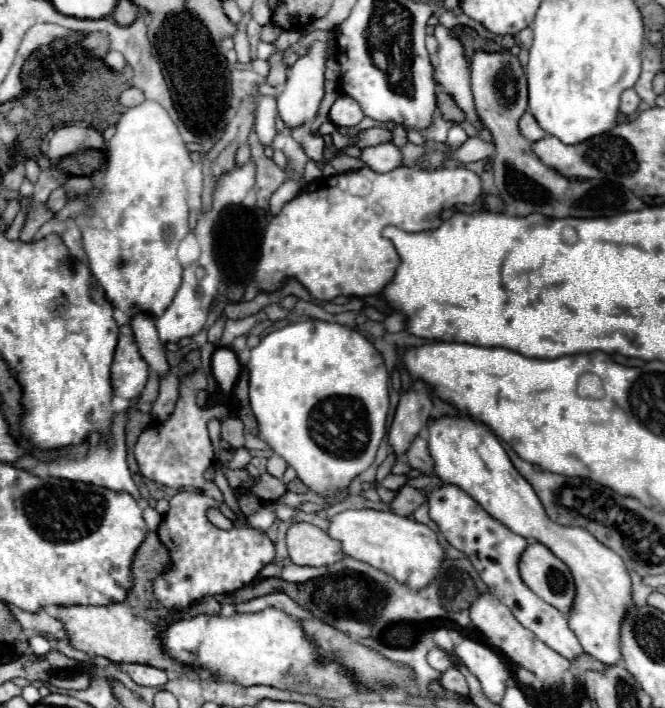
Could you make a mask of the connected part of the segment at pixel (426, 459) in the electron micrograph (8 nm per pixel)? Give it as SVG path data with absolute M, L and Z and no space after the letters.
M416 436L416 438L412 440L412 444L410 444L410 448L406 450L404 458L406 458L406 462L408 462L412 468L420 470L422 474L434 474L434 472L432 472L432 458L430 458L430 452L428 452L428 442L426 442L424 436Z

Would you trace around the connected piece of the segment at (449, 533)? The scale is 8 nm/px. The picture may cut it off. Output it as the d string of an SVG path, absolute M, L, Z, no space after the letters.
M444 484L442 488L430 492L428 506L430 506L428 514L438 524L444 538L454 548L464 552L468 558L476 558L470 562L474 564L482 582L502 604L506 604L512 610L512 614L524 628L532 630L544 644L548 644L552 650L560 652L568 660L574 660L576 656L582 654L582 646L578 638L574 636L574 632L570 630L568 618L562 612L558 612L554 606L538 598L520 578L518 560L528 546L526 538L514 534L510 528L494 520L474 498L470 498L464 490L452 484Z

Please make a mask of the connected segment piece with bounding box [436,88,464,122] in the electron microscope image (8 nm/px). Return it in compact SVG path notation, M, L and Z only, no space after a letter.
M438 88L438 92L436 92L436 106L438 106L442 118L446 118L446 120L450 120L450 122L462 122L462 120L464 120L464 112L456 106L456 102L452 100L452 96L446 94L446 92L440 90L440 88Z

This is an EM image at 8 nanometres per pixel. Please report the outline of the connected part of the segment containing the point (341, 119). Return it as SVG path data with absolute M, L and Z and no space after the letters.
M338 96L330 108L330 120L334 126L356 126L364 118L364 112L356 100L350 96Z

